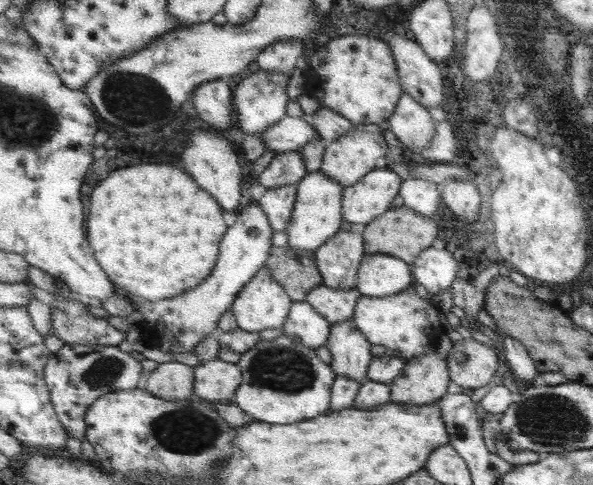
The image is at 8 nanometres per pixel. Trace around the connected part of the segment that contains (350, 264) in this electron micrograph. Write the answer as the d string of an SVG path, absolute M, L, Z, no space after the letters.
M341 231L317 251L317 269L327 287L337 291L355 291L365 257L365 237Z

